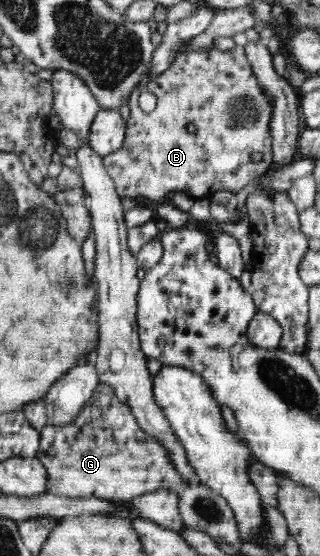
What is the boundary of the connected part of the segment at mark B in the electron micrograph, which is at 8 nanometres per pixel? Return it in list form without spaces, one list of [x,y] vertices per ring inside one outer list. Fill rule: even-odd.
[[[237,33],[233,37],[235,49],[228,51],[219,51],[214,46],[203,50],[185,50],[165,73],[145,86],[137,87],[130,95],[130,116],[126,121],[123,146],[102,158],[121,197],[144,197],[165,203],[168,193],[173,192],[185,193],[196,199],[211,197],[217,191],[230,191],[235,195],[266,173],[272,161],[272,101],[259,88],[259,80],[243,49],[248,43],[243,34]],[[145,92],[157,96],[156,106],[149,113],[138,104],[139,95]]]

